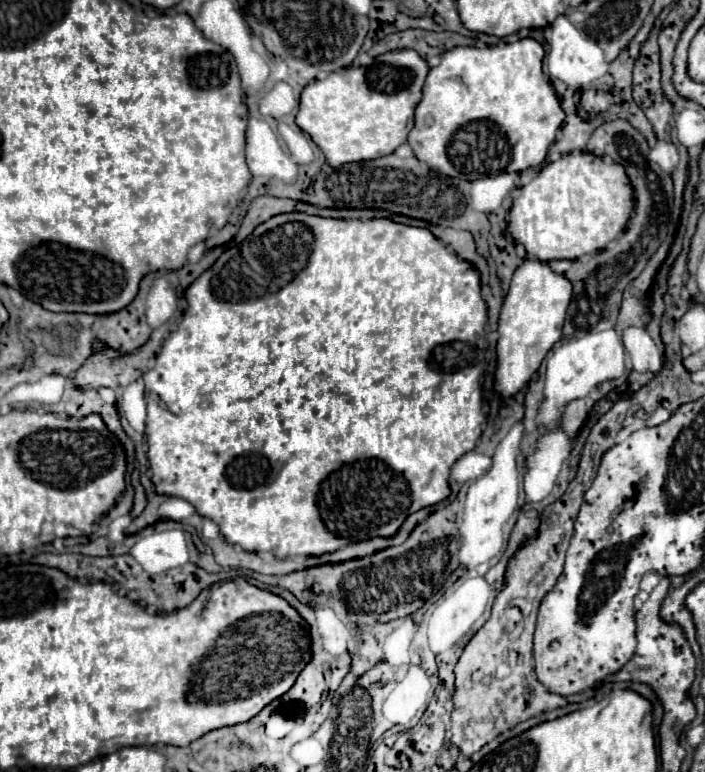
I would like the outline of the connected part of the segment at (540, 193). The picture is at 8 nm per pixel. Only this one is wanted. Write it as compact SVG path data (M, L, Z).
M593 153L565 155L559 161L547 163L533 181L521 187L521 193L513 199L513 207L509 213L511 219L507 225L507 237L515 237L515 243L525 245L529 257L537 257L541 261L579 259L583 255L605 249L613 239L617 239L625 231L633 211L635 191L623 165L605 163Z

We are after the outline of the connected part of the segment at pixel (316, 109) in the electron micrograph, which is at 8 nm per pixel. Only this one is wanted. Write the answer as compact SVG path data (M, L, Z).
M413 49L387 51L375 57L371 67L351 67L345 75L331 73L323 81L309 83L301 93L301 107L295 121L319 145L331 167L391 155L399 145L407 143L407 135L413 129L415 107L423 95L423 83L427 73L429 65L425 59L419 57L417 51Z

